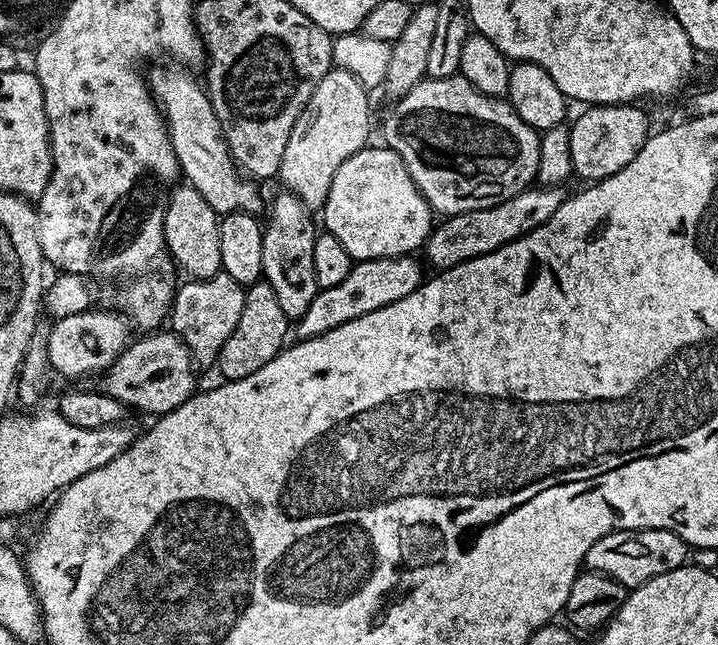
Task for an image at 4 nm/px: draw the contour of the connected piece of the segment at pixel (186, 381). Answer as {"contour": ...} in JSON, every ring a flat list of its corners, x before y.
{"contour":[[152,330,141,340,133,339,119,358,102,373,102,391,113,396,129,409,153,412,153,417,165,416,170,410,182,406,197,391,194,361,187,346,171,330]]}

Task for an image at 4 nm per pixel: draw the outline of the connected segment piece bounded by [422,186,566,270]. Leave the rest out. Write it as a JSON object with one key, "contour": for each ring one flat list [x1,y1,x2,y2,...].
{"contour":[[529,186,517,196,499,201,489,208,441,219,441,224,439,221,428,235,428,243,422,249,423,255,428,255,427,263,432,263,433,269,443,270,458,266,475,256,490,254,503,244,514,242,519,236,542,226,542,222,546,222,566,198,564,191,560,186]]}

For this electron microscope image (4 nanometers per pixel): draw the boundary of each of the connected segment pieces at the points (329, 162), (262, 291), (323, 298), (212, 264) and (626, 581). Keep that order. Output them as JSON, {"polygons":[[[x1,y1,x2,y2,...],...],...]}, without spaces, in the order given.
{"polygons":[[[334,66,326,78,314,86,310,102,306,102,302,114,298,114,298,122,294,122,294,130,290,130,290,139,282,154,278,180,309,210,323,209,330,194,330,182,334,182,334,174,338,174,338,166,369,143,372,112,368,109,368,96,369,89,364,88,354,74]],[[261,278,247,289,242,306,242,318,238,318,238,326,234,326,234,334,230,334,230,338,226,338,222,346,218,361,221,377,224,380,237,380,254,374,254,370,262,370,262,366,266,366,266,362,270,362,270,358,277,356,280,349,285,347,289,339,287,336,290,336,288,316,282,314,274,290,270,290,267,282]],[[409,254,355,261,350,274,346,274,346,279,338,282,338,286,317,291,314,302,310,302,306,312,295,321,295,339,309,340,321,336,326,334,326,330,332,330,342,322,350,322,350,318,362,318,362,314,370,314,370,310,382,310,382,306,390,306,390,302,398,302,398,298,414,294,416,287,426,279,425,265,420,265,416,258,415,255]],[[181,183,169,192,164,211,164,246,175,267,181,273,185,272,185,277,205,280,222,271,222,245,218,238,220,222,221,217,212,209,210,202,206,202,206,198,202,198,191,184]],[[622,530,606,534,606,538,598,538,598,542,594,542,590,550,586,550,583,567,613,576,618,582,622,582,625,588,631,590,658,574,685,567,689,556,689,545,670,530]]]}

